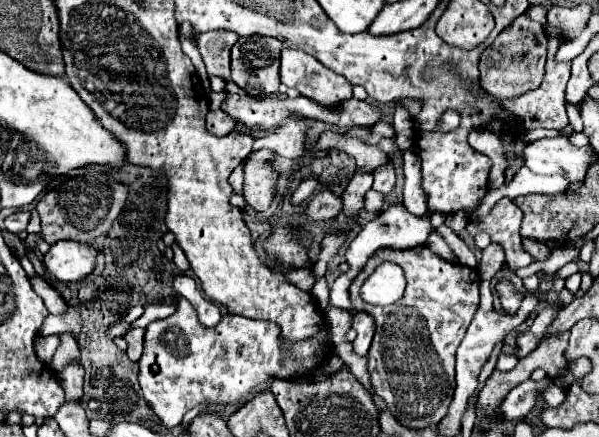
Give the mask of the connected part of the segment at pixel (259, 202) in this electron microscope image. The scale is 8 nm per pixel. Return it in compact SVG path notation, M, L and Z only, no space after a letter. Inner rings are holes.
M254 151L246 161L242 195L254 211L266 211L274 199L278 173L270 167L270 151Z

